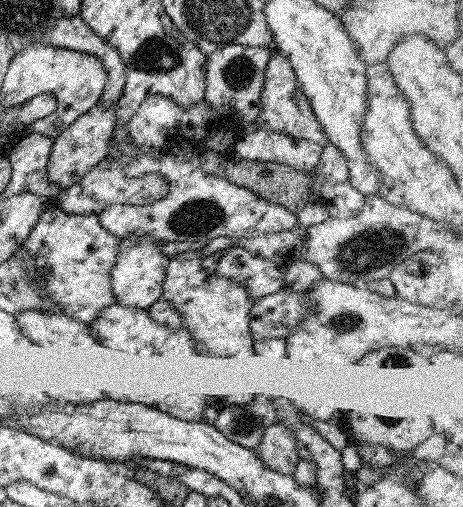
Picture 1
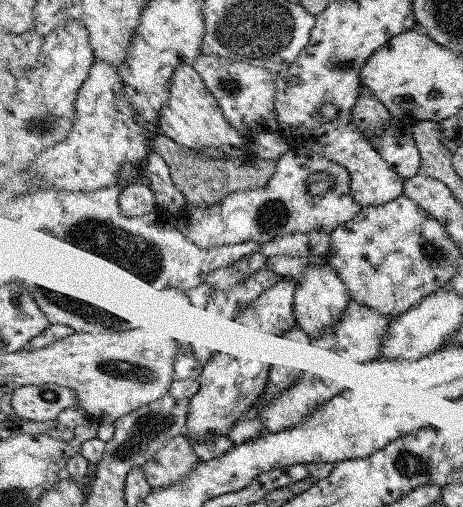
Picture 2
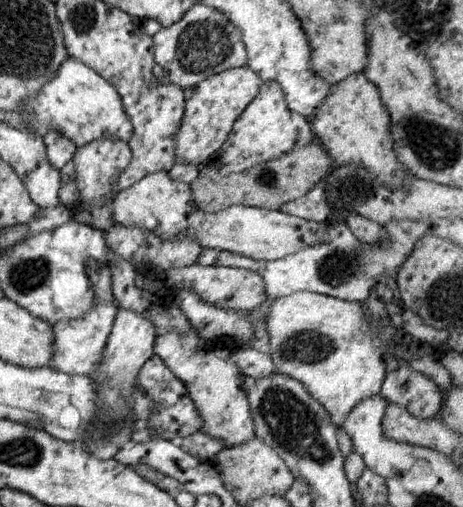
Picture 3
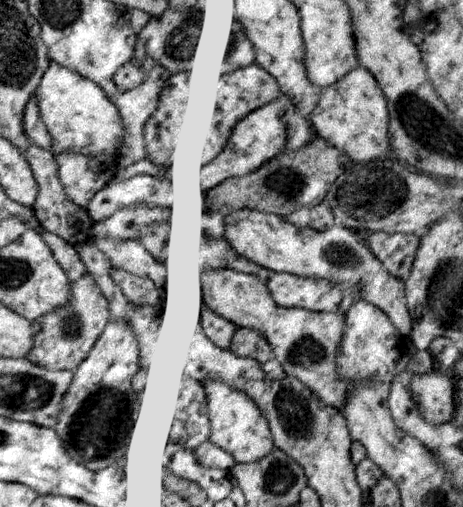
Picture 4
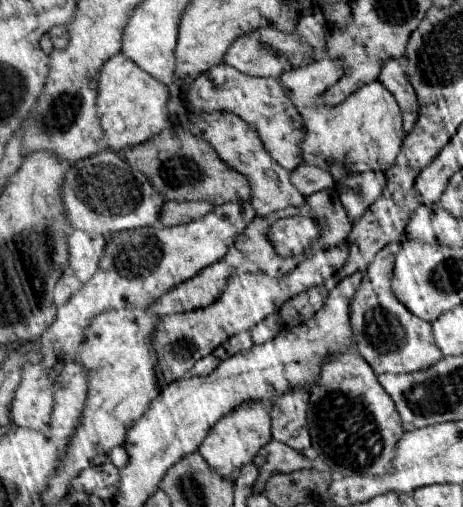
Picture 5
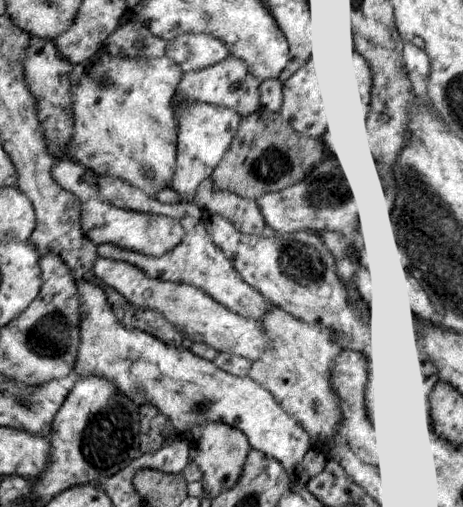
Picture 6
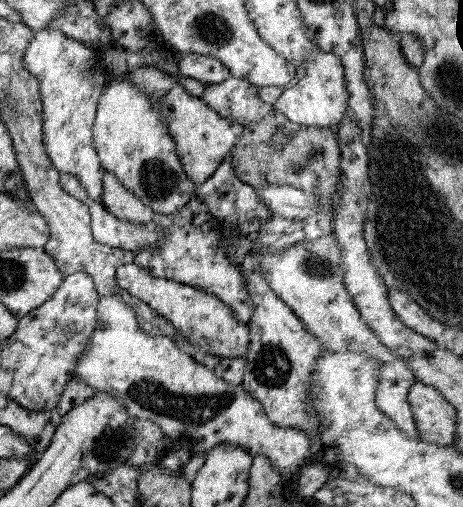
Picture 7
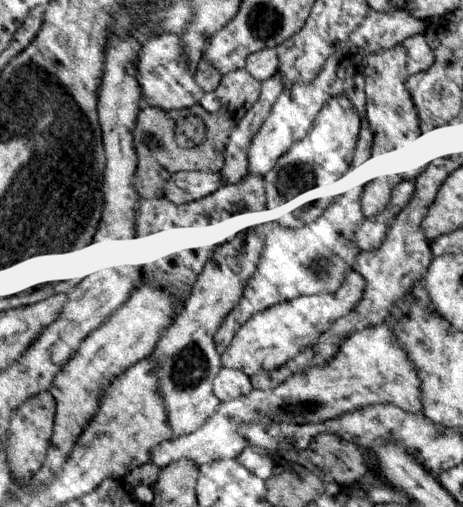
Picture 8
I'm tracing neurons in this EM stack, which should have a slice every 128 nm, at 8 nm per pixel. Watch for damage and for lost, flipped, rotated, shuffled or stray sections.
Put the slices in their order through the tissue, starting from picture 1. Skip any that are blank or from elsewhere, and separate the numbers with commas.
1, 2, 3, 4, 5, 6, 7, 8

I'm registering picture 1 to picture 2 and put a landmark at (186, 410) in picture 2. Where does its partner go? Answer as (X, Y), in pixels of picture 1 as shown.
(257, 401)

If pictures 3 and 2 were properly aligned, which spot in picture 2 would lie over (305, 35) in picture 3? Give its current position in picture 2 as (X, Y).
(153, 22)

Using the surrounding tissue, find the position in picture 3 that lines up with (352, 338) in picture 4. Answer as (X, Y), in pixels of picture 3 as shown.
(345, 328)

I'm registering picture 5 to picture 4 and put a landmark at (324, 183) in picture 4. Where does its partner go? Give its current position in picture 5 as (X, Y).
(154, 180)

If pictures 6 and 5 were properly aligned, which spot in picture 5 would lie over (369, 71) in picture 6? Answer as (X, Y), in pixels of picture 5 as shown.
(111, 66)

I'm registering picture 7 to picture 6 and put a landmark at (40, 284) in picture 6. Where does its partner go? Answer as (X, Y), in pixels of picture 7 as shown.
(68, 281)

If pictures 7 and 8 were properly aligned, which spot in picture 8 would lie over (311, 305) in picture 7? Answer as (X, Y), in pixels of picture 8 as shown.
(149, 313)

